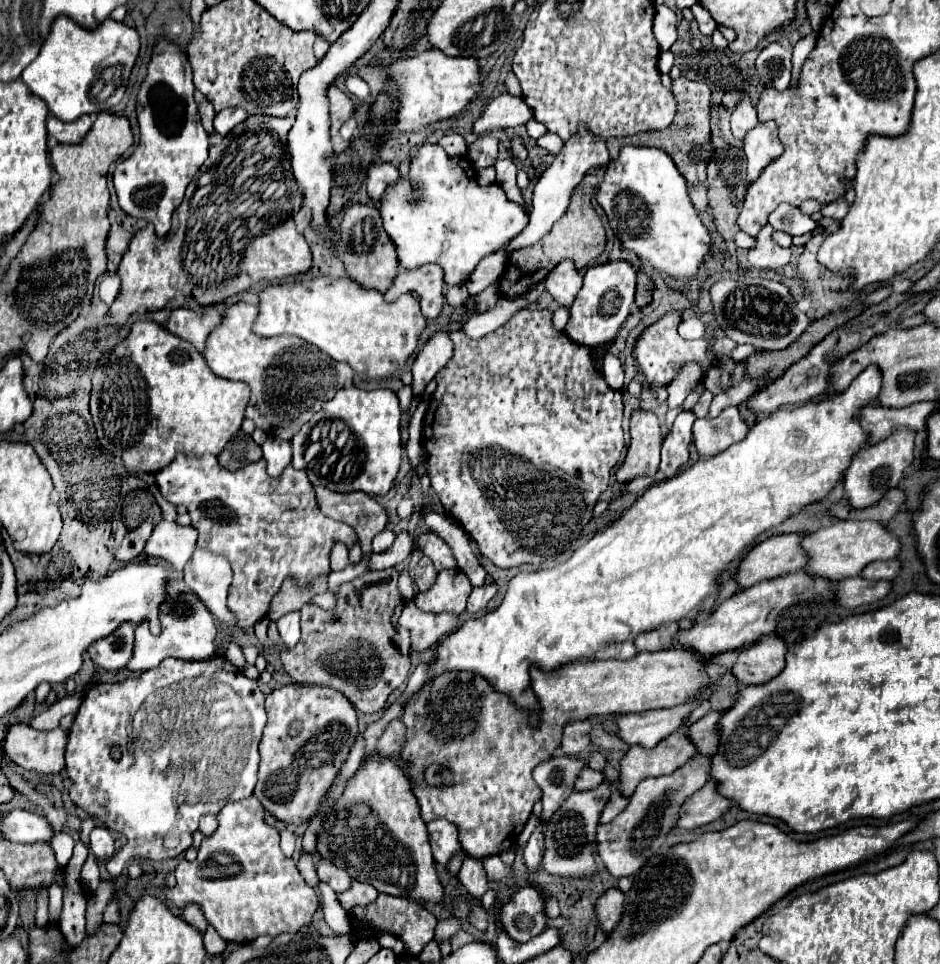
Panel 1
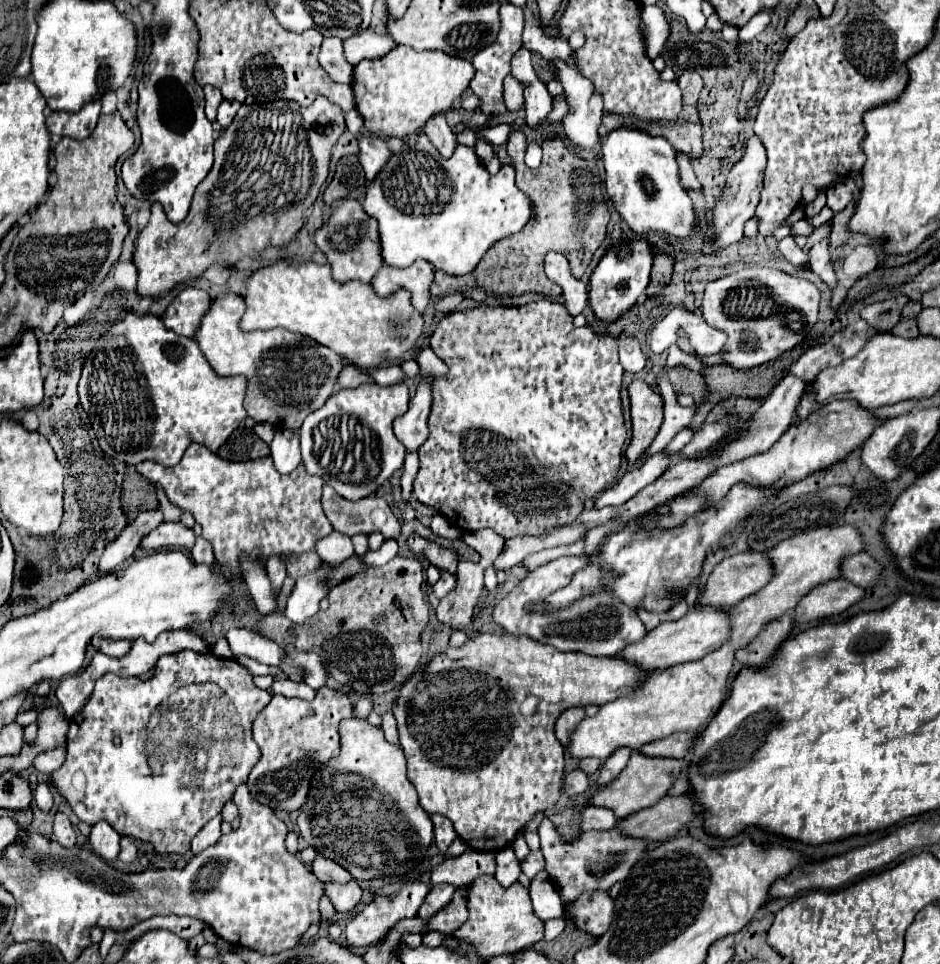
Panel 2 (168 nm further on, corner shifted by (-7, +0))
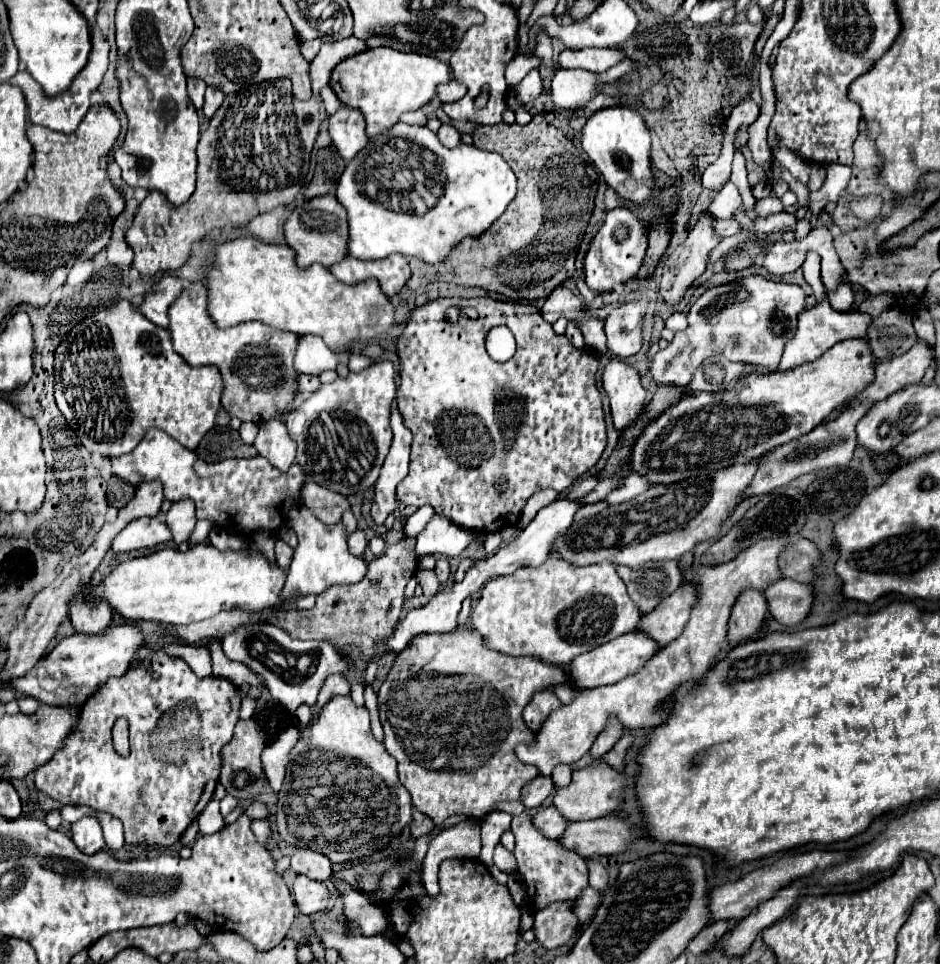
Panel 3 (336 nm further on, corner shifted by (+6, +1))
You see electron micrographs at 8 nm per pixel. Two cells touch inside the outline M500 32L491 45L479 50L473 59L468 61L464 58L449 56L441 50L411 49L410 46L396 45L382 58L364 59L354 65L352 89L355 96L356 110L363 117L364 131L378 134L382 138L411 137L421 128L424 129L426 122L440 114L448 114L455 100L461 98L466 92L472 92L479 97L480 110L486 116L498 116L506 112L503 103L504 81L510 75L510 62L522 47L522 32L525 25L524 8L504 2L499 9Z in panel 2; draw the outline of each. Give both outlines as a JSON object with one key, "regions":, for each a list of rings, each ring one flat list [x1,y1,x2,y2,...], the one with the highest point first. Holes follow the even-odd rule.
{"regions":[[[509,1,504,2,499,9,500,13,500,32,496,35,496,40,491,45,479,50,471,61,474,69,474,77,470,82,469,92,476,94,481,102,480,110,486,116,498,116,506,112,503,103,504,81,507,75,510,75,510,62,515,54,522,47,522,32,525,25,524,8,520,8,510,4]],[[396,45,382,58,364,59,354,65,352,89,355,96,356,110,363,117,364,131,378,134,382,138,411,137,426,122,440,114,448,114,455,100,469,92,471,79,474,77,471,61,449,56,441,50,411,49,410,46]]]}

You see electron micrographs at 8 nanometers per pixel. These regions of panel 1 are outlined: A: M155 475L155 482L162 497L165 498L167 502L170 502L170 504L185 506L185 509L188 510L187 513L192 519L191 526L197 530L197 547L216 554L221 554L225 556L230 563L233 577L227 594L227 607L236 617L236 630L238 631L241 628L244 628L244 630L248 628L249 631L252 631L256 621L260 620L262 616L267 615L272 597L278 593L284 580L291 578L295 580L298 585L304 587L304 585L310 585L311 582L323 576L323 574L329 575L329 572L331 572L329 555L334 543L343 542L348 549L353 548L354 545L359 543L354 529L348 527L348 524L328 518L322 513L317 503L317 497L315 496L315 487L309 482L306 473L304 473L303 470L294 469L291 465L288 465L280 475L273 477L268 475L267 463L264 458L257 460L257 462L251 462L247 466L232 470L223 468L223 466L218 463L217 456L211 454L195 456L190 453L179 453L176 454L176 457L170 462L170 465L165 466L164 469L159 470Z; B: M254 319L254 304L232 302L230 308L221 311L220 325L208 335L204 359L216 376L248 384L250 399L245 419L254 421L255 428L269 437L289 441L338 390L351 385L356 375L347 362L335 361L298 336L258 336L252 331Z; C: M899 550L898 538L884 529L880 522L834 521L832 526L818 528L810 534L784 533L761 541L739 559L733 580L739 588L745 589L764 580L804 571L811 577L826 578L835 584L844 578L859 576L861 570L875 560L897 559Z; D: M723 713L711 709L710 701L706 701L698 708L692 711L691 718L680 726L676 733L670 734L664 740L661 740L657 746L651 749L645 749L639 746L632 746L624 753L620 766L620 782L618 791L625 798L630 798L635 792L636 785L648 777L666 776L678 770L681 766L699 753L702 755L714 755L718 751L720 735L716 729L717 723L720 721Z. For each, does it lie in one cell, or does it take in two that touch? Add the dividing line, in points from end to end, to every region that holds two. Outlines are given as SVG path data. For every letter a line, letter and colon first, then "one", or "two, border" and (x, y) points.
A: one
B: one
C: two, border (805, 533), (800, 542), (806, 556), (805, 564), (801, 570)
D: two, border (711, 709), (686, 728), (686, 736), (697, 752)

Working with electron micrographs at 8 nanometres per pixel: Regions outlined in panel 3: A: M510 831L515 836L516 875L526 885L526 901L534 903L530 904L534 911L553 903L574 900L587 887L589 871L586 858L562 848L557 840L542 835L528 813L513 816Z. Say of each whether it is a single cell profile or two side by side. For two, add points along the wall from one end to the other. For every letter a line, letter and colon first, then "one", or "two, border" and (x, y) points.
A: one

